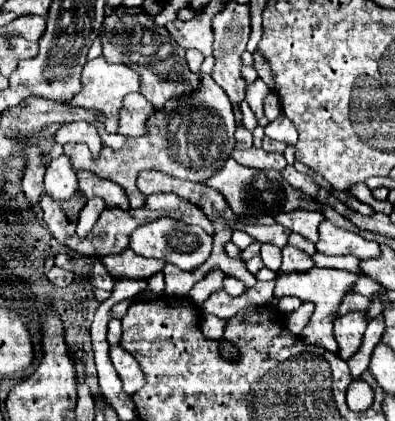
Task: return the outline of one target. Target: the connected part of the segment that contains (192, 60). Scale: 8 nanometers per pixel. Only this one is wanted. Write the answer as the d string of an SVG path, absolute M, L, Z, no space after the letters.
M187 50L187 66L189 66L189 70L191 72L199 72L199 68L201 68L201 62L203 62L203 54L201 52L197 52L197 50Z

